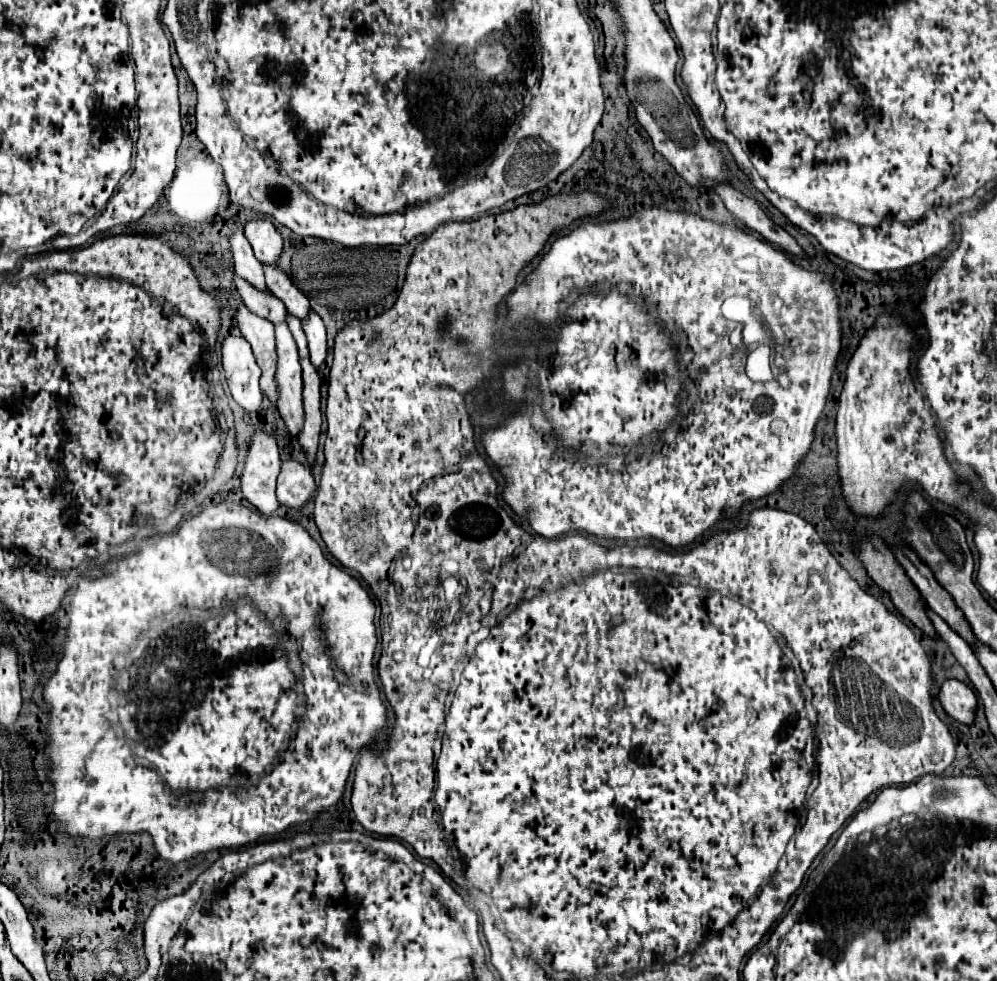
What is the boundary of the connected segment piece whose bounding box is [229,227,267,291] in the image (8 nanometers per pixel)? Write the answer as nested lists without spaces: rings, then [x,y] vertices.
[[[237,227],[231,235],[229,235],[229,245],[231,245],[231,253],[233,253],[233,263],[235,263],[235,273],[239,277],[243,277],[245,281],[249,281],[251,285],[255,285],[257,289],[267,289],[265,285],[265,277],[263,277],[263,265],[259,263],[259,259],[255,259],[249,241],[243,235],[243,229]]]

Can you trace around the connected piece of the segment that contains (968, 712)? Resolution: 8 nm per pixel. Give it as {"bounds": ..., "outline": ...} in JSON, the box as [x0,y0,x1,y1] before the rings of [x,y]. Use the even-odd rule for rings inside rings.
{"bounds":[939,679,977,725],"outline":[[[945,679],[939,689],[939,701],[949,717],[969,725],[975,717],[977,697],[969,685],[957,679]]]}

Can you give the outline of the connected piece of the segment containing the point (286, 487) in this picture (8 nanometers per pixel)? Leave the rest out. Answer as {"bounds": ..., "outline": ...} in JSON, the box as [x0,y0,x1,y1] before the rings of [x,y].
{"bounds":[277,459,315,509],"outline":[[[287,459],[281,463],[281,473],[277,479],[277,499],[281,505],[299,509],[315,493],[315,481],[309,469],[299,461]]]}

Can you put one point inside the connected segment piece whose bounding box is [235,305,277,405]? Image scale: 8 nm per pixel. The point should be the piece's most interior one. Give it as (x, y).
(258, 332)

